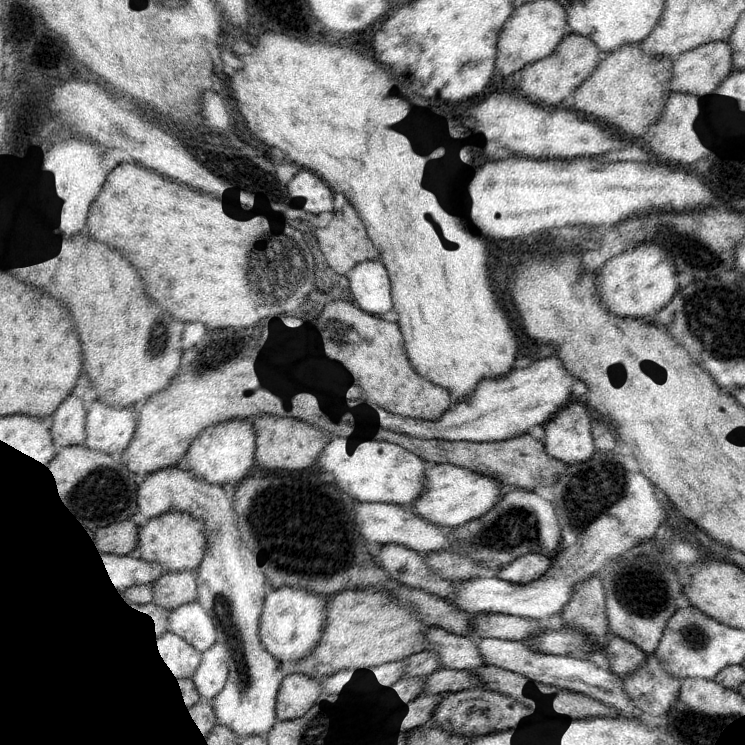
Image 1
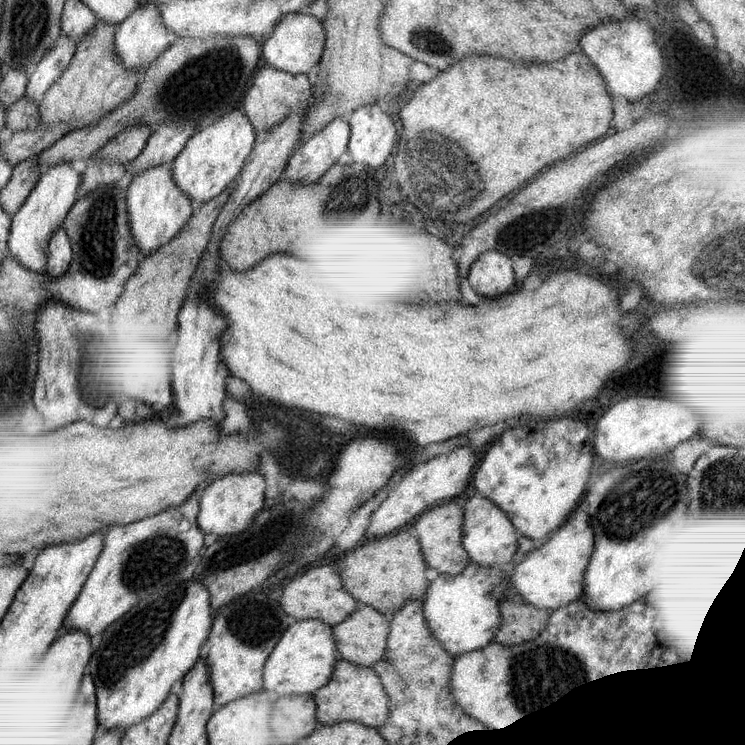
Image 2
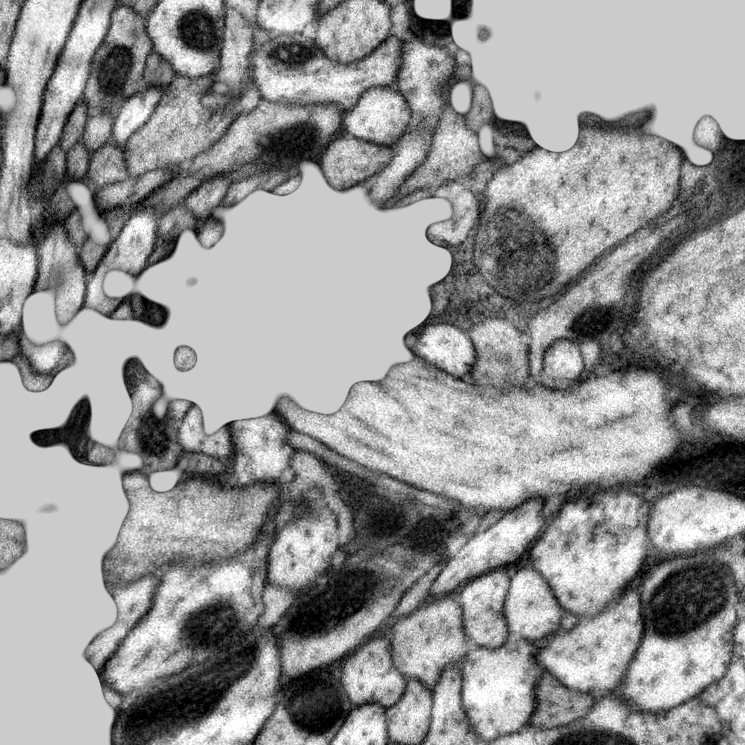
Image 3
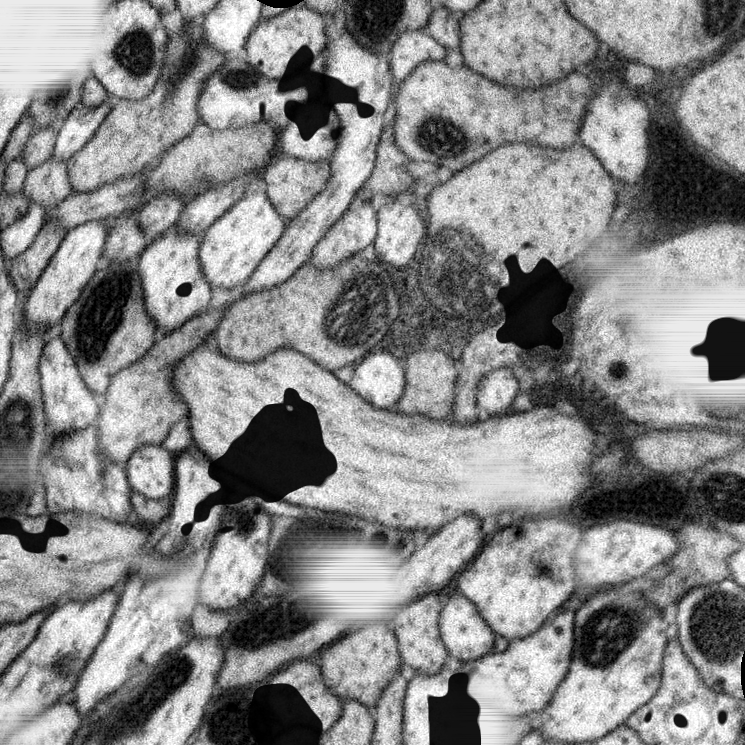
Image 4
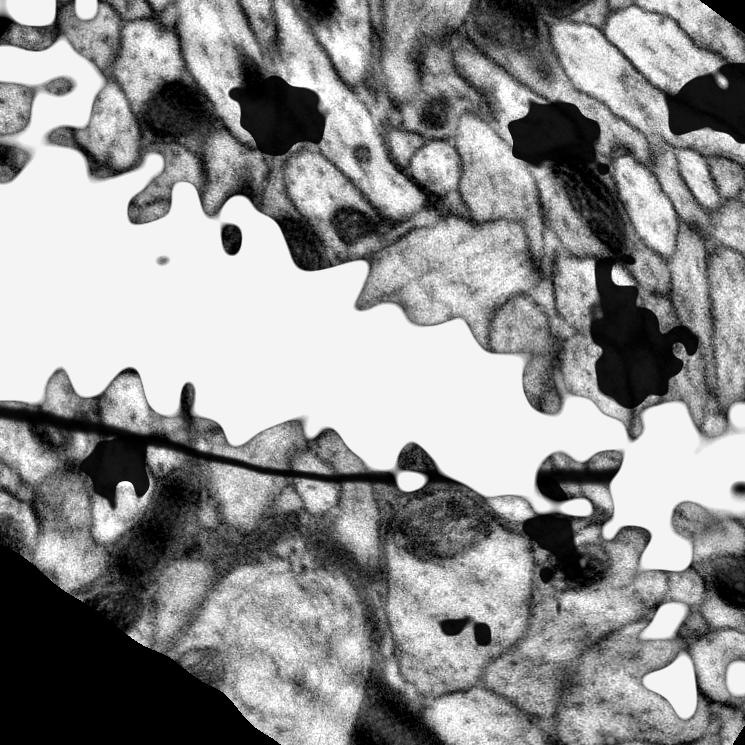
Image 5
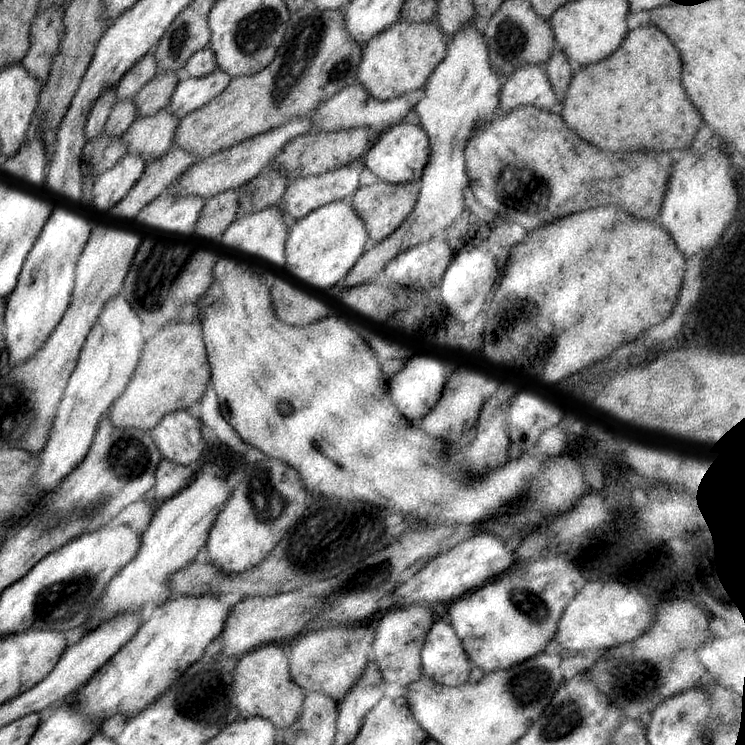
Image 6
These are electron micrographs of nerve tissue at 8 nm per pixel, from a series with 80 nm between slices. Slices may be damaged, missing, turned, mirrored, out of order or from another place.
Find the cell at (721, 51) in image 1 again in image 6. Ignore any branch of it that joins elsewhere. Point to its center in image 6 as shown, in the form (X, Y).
(311, 737)

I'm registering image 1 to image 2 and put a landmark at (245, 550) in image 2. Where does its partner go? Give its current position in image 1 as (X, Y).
(671, 236)

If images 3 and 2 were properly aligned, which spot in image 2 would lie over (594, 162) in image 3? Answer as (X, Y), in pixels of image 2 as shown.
(513, 82)

